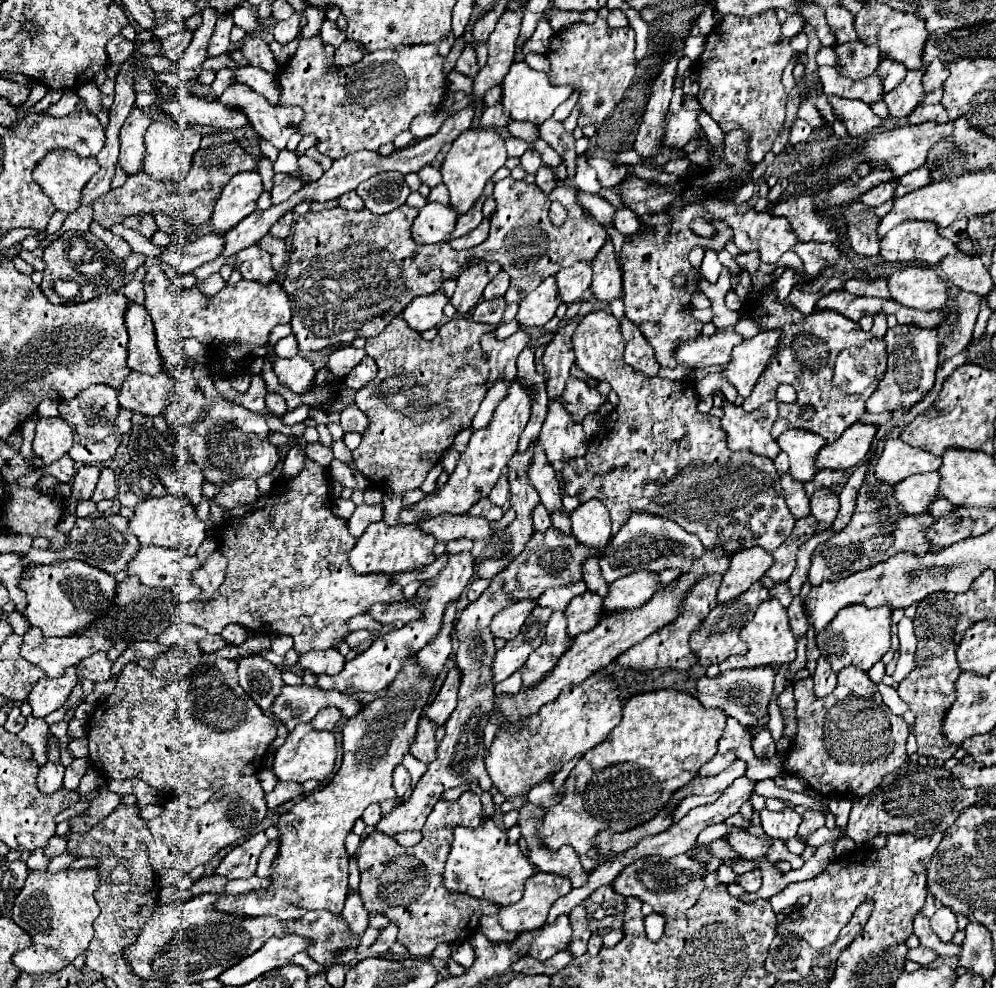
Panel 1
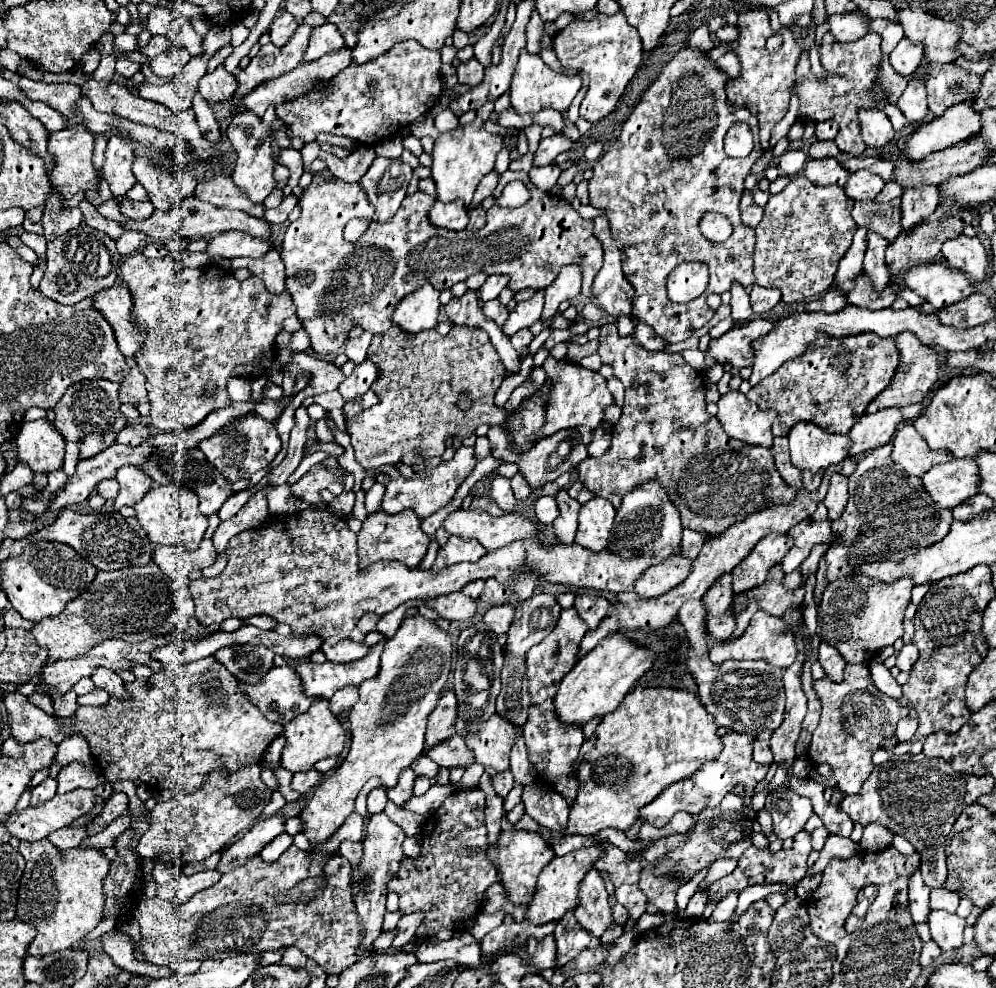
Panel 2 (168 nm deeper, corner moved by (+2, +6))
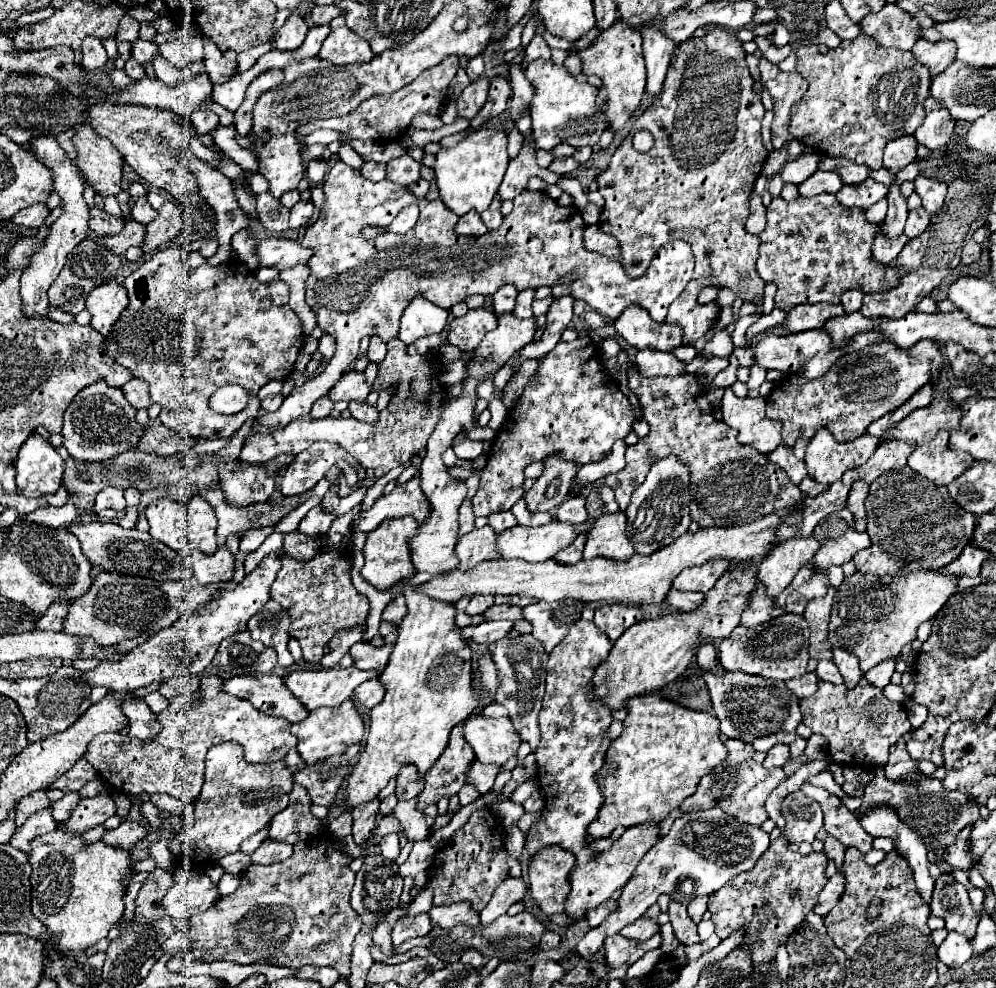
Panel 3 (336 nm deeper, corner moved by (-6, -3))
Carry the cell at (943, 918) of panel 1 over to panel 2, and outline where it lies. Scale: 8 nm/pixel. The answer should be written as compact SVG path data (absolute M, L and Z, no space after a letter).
M931 911L931 915L929 915L929 927L931 927L933 941L937 941L937 945L943 951L957 949L957 947L963 945L965 919L957 917L955 913L949 913L949 911Z

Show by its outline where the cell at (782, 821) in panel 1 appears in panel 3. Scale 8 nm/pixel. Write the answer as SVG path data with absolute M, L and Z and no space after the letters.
M795 792L783 800L783 816L787 820L783 834L793 844L813 842L815 834L823 826L823 812L819 804L803 796L803 792Z

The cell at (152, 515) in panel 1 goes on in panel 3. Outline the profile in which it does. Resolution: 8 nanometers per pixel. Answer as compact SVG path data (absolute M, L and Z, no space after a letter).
M193 496L187 504L177 504L177 502L171 502L169 498L159 498L145 508L145 518L149 522L149 534L155 540L173 548L175 552L183 552L183 550L187 552L187 550L199 548L205 554L213 554L217 550L215 512L201 496Z

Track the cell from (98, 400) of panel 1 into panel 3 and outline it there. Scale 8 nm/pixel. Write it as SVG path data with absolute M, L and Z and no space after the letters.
M95 382L83 388L65 410L65 424L61 430L63 446L67 452L83 462L105 462L121 452L127 452L139 444L145 426L137 424L135 408L125 400L119 388L111 388L105 382Z

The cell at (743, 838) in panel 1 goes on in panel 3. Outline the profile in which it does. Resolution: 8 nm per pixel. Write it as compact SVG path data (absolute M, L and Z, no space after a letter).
M719 806L703 812L687 812L677 818L667 836L663 836L643 856L633 878L621 890L619 910L615 910L599 928L591 928L585 938L573 948L581 958L591 958L603 948L607 936L615 936L623 926L641 918L661 894L667 894L671 902L689 904L695 896L709 896L731 882L741 872L749 872L759 856L767 850L769 834L761 828L751 828L727 816Z

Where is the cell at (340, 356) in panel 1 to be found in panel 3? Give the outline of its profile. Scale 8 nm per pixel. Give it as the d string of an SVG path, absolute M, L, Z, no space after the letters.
M379 336L371 338L371 344L369 344L369 352L367 352L367 358L371 362L383 362L385 360L385 354L387 354L387 348L385 348L385 342L379 340Z

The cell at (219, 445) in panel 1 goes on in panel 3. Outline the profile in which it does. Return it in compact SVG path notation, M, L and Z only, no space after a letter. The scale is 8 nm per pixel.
M243 462L235 472L229 472L227 468L219 468L219 472L223 496L235 508L267 502L275 490L275 474L267 474L261 464Z

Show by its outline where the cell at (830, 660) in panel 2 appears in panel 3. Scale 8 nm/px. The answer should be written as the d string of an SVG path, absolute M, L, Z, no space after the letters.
M833 648L833 660L841 672L841 676L845 678L845 684L849 688L855 688L859 684L859 680L863 678L863 672L859 668L859 658L853 652L841 650L841 648Z

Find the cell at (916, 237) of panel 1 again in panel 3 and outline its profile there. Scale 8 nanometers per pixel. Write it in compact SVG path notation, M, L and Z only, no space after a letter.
M917 176L915 192L921 196L923 208L929 214L933 214L933 212L937 212L943 206L943 200L945 200L945 194L947 194L947 184L941 182L941 180Z

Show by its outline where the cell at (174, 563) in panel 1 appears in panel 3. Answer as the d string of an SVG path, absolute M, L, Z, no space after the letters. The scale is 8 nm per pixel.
M219 546L217 552L211 556L199 550L193 550L191 556L185 558L185 564L193 570L195 578L201 584L227 582L235 574L235 558L227 546Z

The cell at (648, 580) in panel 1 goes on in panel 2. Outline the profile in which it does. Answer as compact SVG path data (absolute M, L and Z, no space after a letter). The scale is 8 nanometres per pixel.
M681 555L663 559L657 565L651 565L649 571L643 571L641 579L635 581L635 593L639 597L659 597L679 585L691 569L691 561Z

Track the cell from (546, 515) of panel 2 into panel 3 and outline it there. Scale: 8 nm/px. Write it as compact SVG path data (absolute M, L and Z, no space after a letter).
M577 494L567 498L555 512L559 522L585 522L587 520L587 508L585 508L585 496Z

